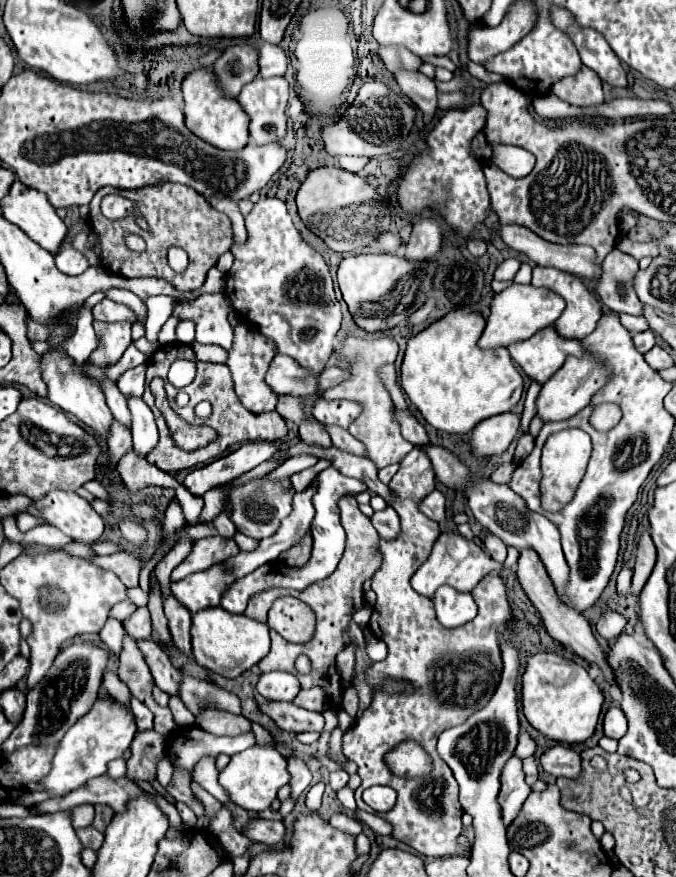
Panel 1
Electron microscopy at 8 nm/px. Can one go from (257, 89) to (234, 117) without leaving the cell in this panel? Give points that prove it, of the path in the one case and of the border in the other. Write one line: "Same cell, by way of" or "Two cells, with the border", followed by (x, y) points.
Two cells, with the border (237, 98), (238, 102), (240, 102), (241, 104), (241, 107), (244, 108), (244, 112), (247, 112), (249, 116), (248, 130), (251, 141)

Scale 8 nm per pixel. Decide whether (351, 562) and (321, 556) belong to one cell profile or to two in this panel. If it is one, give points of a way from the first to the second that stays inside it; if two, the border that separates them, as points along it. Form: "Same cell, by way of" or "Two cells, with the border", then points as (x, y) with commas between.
Two cells, with the border (277, 588), (302, 591), (320, 580), (328, 579), (328, 576), (336, 571), (343, 556), (346, 541), (346, 533), (340, 522), (337, 504)

